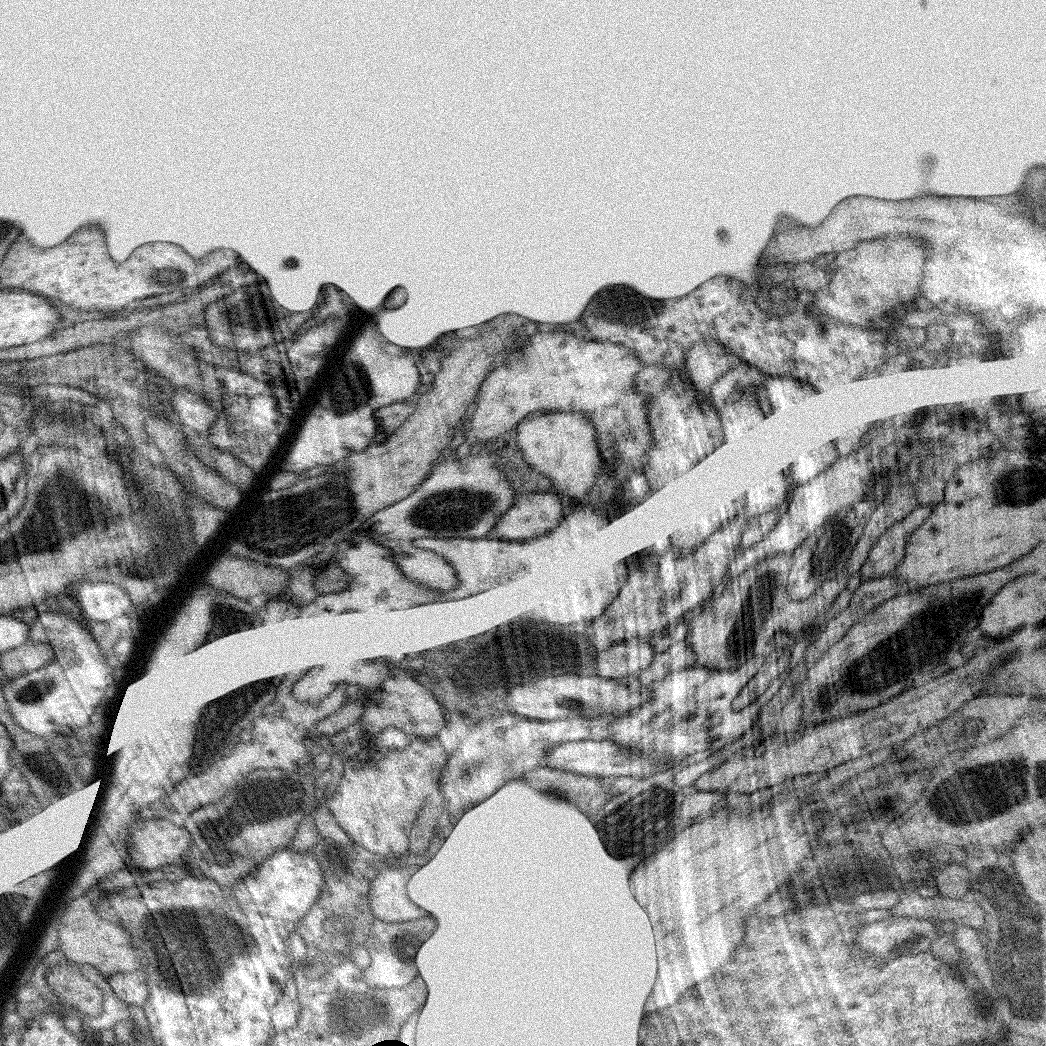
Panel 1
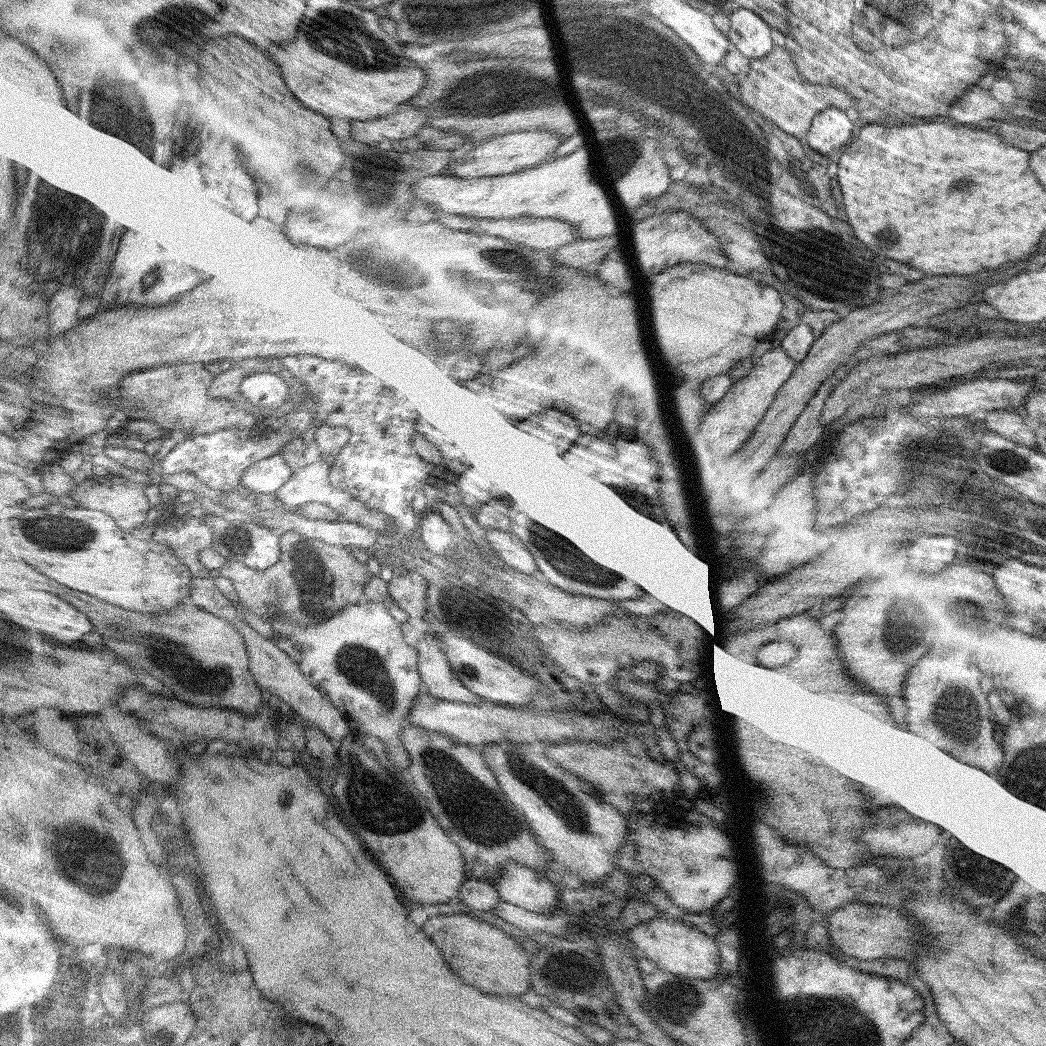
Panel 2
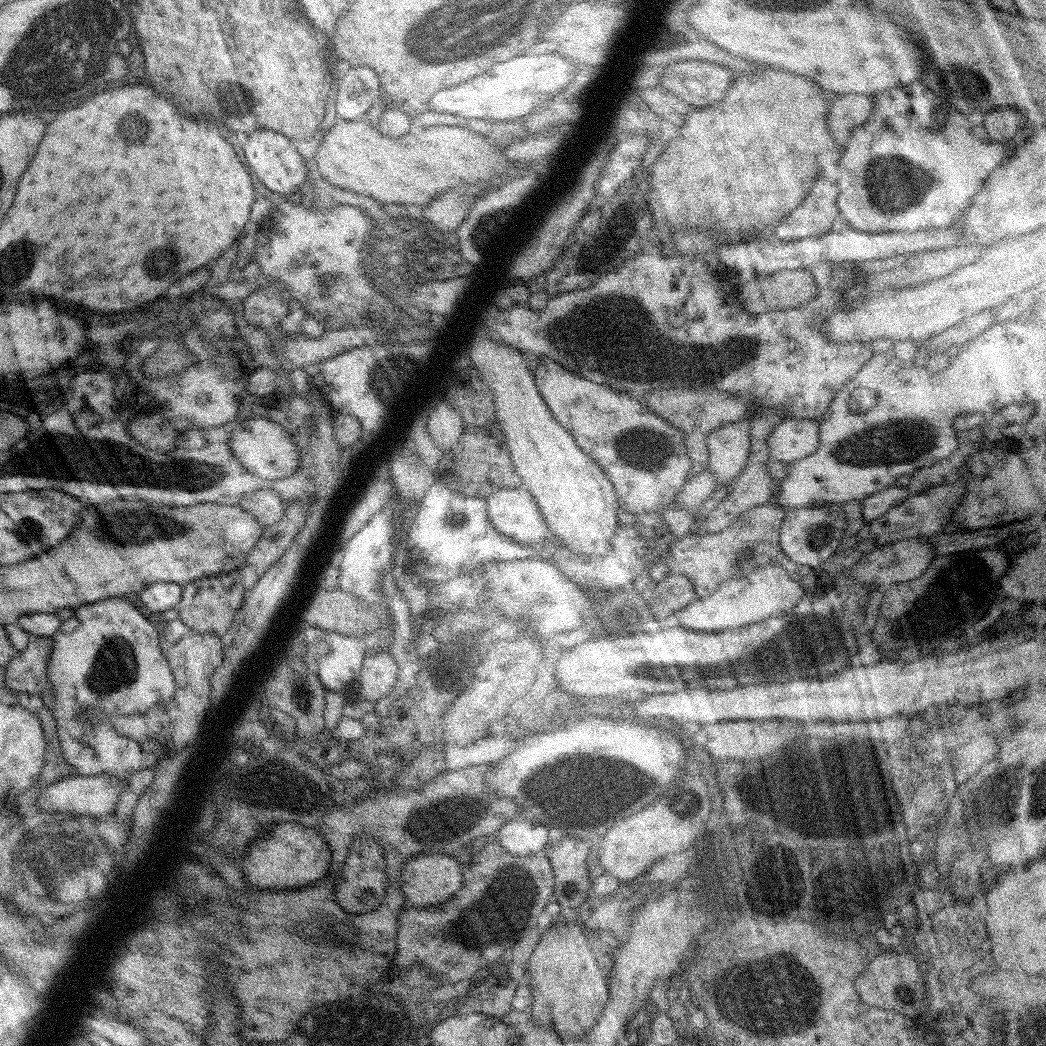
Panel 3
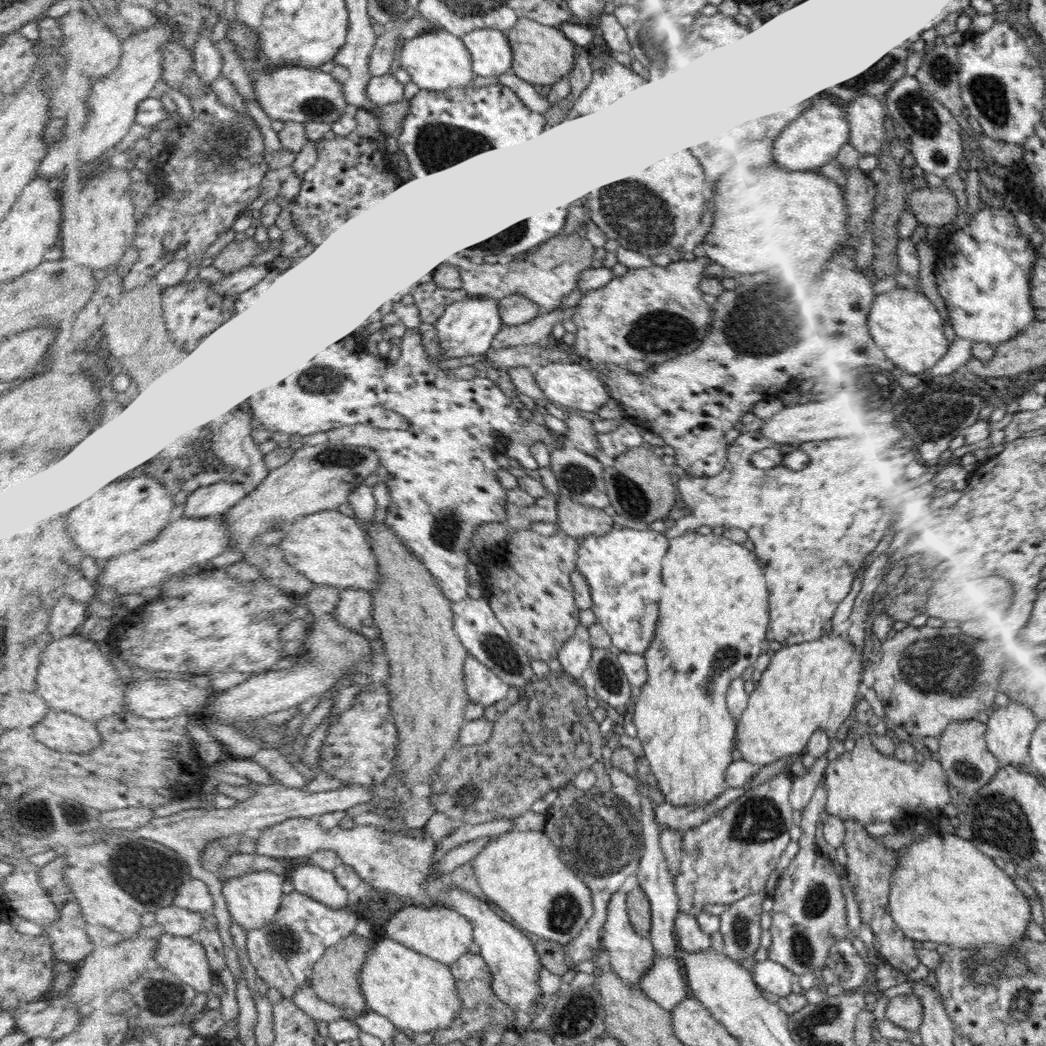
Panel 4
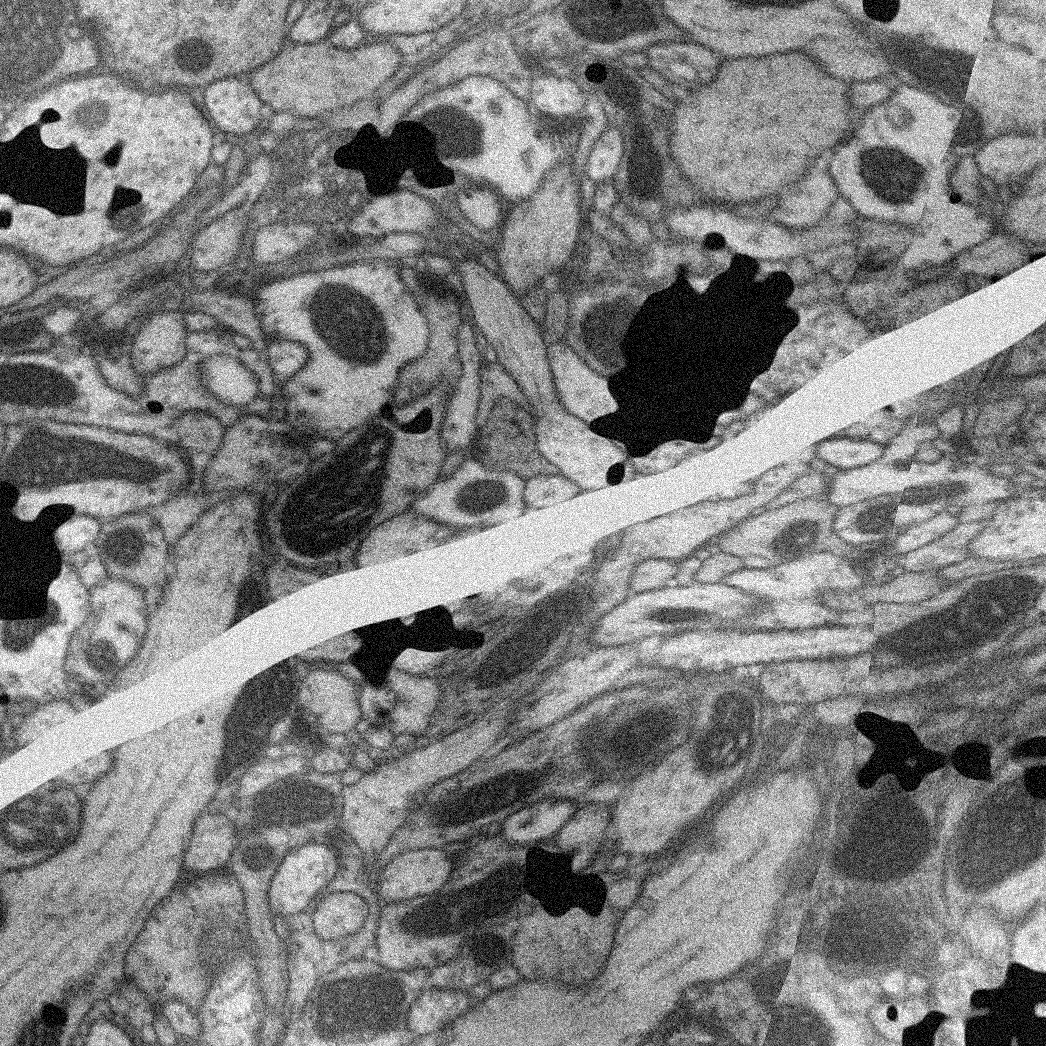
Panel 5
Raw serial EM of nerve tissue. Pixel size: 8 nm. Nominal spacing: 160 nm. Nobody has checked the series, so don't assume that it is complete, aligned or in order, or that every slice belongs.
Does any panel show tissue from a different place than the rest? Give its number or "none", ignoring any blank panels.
4

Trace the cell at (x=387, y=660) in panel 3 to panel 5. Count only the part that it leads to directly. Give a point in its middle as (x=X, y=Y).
(x=414, y=699)

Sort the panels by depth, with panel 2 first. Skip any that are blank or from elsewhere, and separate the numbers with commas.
2, 1, 5, 3

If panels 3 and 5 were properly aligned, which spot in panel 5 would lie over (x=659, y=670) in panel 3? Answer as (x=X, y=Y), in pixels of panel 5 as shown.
(x=722, y=616)

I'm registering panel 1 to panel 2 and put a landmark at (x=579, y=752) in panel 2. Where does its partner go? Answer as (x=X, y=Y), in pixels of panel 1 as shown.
(x=436, y=721)

